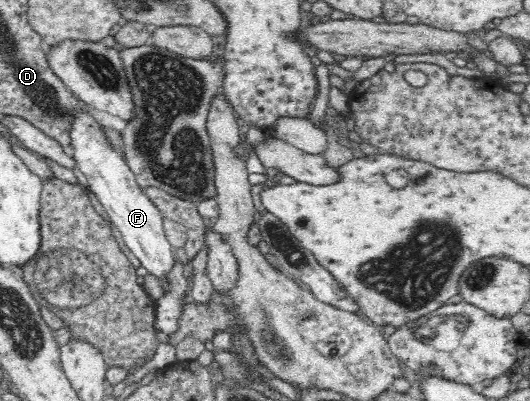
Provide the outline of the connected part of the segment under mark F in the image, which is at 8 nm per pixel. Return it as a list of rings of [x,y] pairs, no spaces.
[[[87,106],[85,112],[79,112],[71,124],[71,144],[69,150],[76,166],[86,176],[88,188],[95,194],[111,218],[112,224],[121,232],[125,246],[133,252],[139,264],[151,274],[157,282],[163,282],[161,288],[165,295],[173,290],[171,285],[171,272],[175,262],[182,256],[167,240],[163,225],[161,211],[151,202],[144,191],[139,188],[131,169],[126,164],[126,159],[119,157],[111,147],[100,130],[100,124]]]

